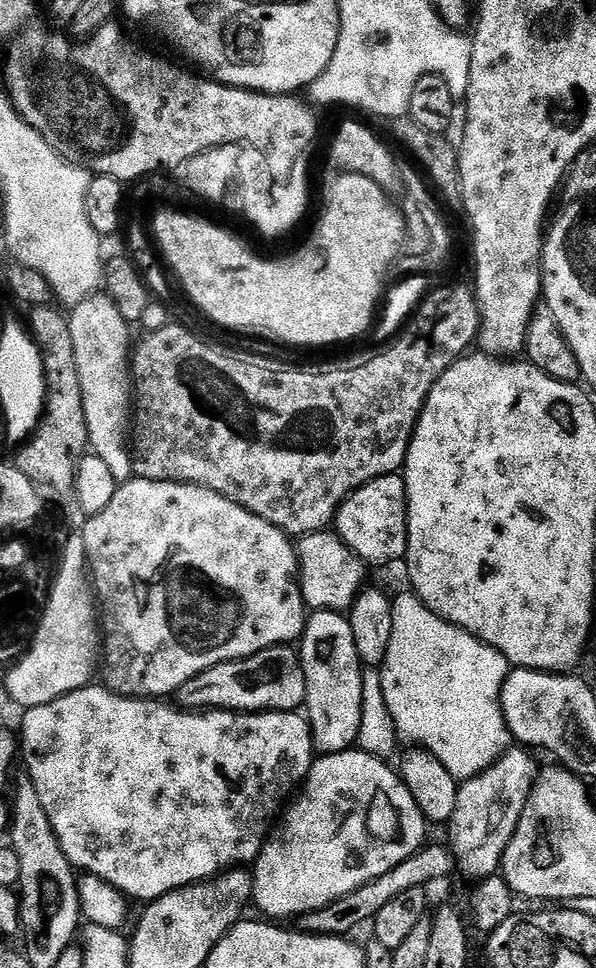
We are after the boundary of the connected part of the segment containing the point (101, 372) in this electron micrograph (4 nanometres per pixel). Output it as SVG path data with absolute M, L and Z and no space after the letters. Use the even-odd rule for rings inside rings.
M106 294L88 296L71 309L70 334L74 338L74 375L82 386L82 406L86 414L88 442L91 451L110 466L113 481L133 479L132 457L126 445L130 436L130 409L134 389L130 375L129 324L118 314L118 306Z

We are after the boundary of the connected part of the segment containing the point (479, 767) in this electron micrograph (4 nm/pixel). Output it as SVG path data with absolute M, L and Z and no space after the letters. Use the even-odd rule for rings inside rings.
M415 594L407 595L392 600L394 630L380 672L386 706L390 706L390 718L394 718L396 735L401 741L409 740L409 745L427 748L457 782L463 782L485 772L513 743L500 701L510 665L501 652L431 612Z

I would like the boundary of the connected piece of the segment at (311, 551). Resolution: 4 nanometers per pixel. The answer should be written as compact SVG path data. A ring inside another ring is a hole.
M332 530L311 532L309 536L299 537L298 555L300 557L300 589L304 591L305 605L309 609L321 612L347 613L365 587L364 571L366 571L366 565L364 561L350 550L350 546L346 546L342 537L337 536Z

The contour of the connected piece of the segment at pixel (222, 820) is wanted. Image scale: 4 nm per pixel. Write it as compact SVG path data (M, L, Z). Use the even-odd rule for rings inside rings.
M99 687L79 688L62 698L54 698L54 702L29 708L23 713L24 721L18 727L18 748L22 753L22 764L24 760L28 767L25 768L26 775L34 782L34 790L38 790L42 810L46 810L46 818L50 818L50 826L54 826L58 842L73 869L110 882L110 886L114 886L133 901L151 902L168 892L184 888L187 884L199 884L201 880L210 880L213 876L237 866L251 865L264 849L264 841L270 835L270 825L277 819L276 811L279 810L280 803L289 799L288 792L295 793L303 785L312 769L314 745L307 715L299 711L181 710L156 698L118 696L107 687Z

